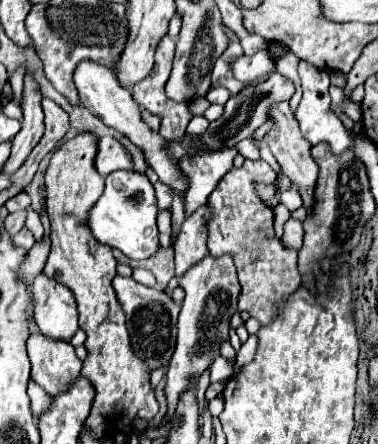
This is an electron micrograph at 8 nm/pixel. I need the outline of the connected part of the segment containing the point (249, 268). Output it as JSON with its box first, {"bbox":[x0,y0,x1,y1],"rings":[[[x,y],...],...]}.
{"bbox":[208,161,302,325],"rings":[[[244,161],[240,169],[232,169],[222,177],[218,187],[210,193],[208,205],[214,219],[208,223],[208,249],[210,255],[232,253],[238,267],[242,297],[238,301],[240,311],[248,311],[250,317],[258,319],[262,325],[274,319],[274,311],[286,295],[294,293],[302,275],[298,271],[298,251],[286,247],[274,233],[274,213],[256,195],[254,183],[274,183],[276,171],[266,161]]]}

